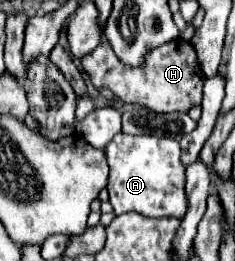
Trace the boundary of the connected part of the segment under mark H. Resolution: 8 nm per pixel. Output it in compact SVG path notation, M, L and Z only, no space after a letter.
M178 38L172 40L156 50L152 50L146 58L146 64L140 68L128 68L124 66L108 42L100 42L96 50L82 58L82 66L86 74L90 76L92 84L100 88L108 88L114 92L116 98L130 104L146 106L152 112L188 112L194 106L200 106L202 102L202 86L204 86L204 72L200 70L196 52L192 50L192 44Z

